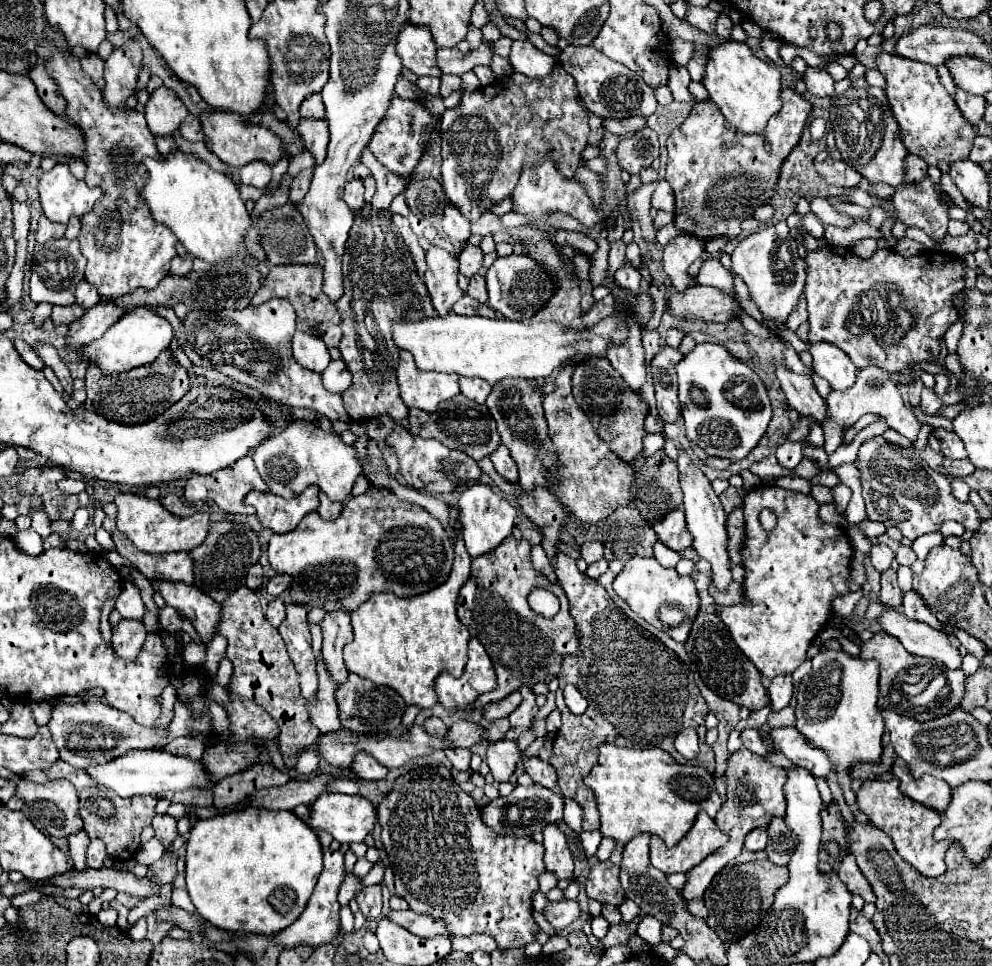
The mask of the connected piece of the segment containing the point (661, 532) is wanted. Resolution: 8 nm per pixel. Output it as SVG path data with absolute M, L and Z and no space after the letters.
M676 508L674 512L668 512L666 516L662 516L662 520L654 524L654 530L660 542L676 552L686 550L692 544L692 536L690 532L686 532L686 516L682 508Z

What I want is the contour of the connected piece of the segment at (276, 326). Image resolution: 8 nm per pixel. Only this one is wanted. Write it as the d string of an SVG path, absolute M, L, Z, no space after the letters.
M268 300L260 306L248 306L244 310L190 310L178 338L184 352L196 366L212 368L222 374L228 372L240 384L246 384L284 406L308 408L328 420L350 420L342 406L340 394L328 392L318 372L310 372L294 360L290 352L294 332L296 312L292 304L288 304L288 300Z

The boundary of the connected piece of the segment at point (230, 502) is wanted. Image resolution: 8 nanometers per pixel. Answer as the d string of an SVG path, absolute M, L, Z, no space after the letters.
M244 456L242 460L234 462L230 468L222 468L214 474L190 474L186 480L186 488L184 488L184 498L186 502L194 504L200 500L214 500L224 512L232 512L232 514L250 514L248 506L244 506L244 496L250 490L259 490L262 492L269 491L266 482L262 480L262 476L258 476L258 470L254 468L254 462L250 456Z

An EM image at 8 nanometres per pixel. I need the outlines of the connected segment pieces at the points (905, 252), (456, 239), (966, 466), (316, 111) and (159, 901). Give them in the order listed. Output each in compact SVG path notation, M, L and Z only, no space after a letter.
M904 238L898 242L898 246L895 247L896 252L904 257L910 257L922 253L924 246L914 242L914 240L909 238Z
M446 200L442 228L452 238L452 242L454 242L456 248L462 242L466 242L468 236L470 236L470 224L466 224L466 220L462 220L462 214L458 212L458 208L454 208L454 204L450 204L450 200Z
M944 458L942 464L944 464L946 472L950 476L954 476L954 478L966 478L966 476L970 476L976 470L974 464L970 464L968 460L950 460L950 458Z
M320 94L308 96L308 98L302 102L302 108L300 108L300 116L302 116L302 118L324 118L324 114L326 114L326 110L324 110L322 96L320 96Z
M166 884L160 888L160 892L156 896L151 896L141 901L141 903L131 909L128 914L128 929L130 929L136 922L149 914L149 912L157 910L158 908L167 908L172 903L172 885Z

